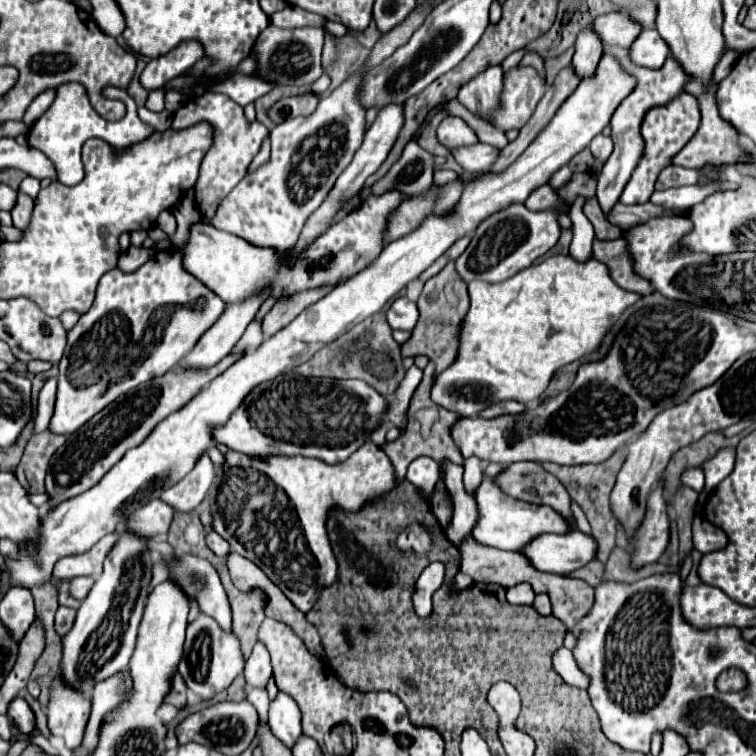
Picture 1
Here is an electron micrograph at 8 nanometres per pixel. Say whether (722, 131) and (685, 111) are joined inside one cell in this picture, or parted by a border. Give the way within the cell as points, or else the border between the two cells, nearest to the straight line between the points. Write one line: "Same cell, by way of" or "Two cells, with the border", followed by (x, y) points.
Two cells, with the border (670, 165), (671, 158), (687, 145), (687, 142), (693, 138), (695, 132), (699, 129), (701, 111), (698, 100)

